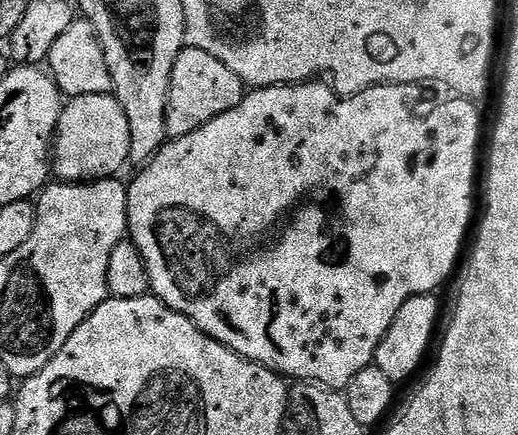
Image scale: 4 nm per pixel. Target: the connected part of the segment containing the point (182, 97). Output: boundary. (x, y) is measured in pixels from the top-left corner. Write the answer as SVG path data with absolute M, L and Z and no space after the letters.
M184 46L183 52L173 65L173 77L169 81L169 101L165 109L165 129L168 140L185 137L185 133L193 133L193 129L201 129L201 125L209 125L213 117L221 117L221 113L229 113L237 105L241 105L245 94L245 85L229 65L221 65L213 53L205 49L193 49Z

